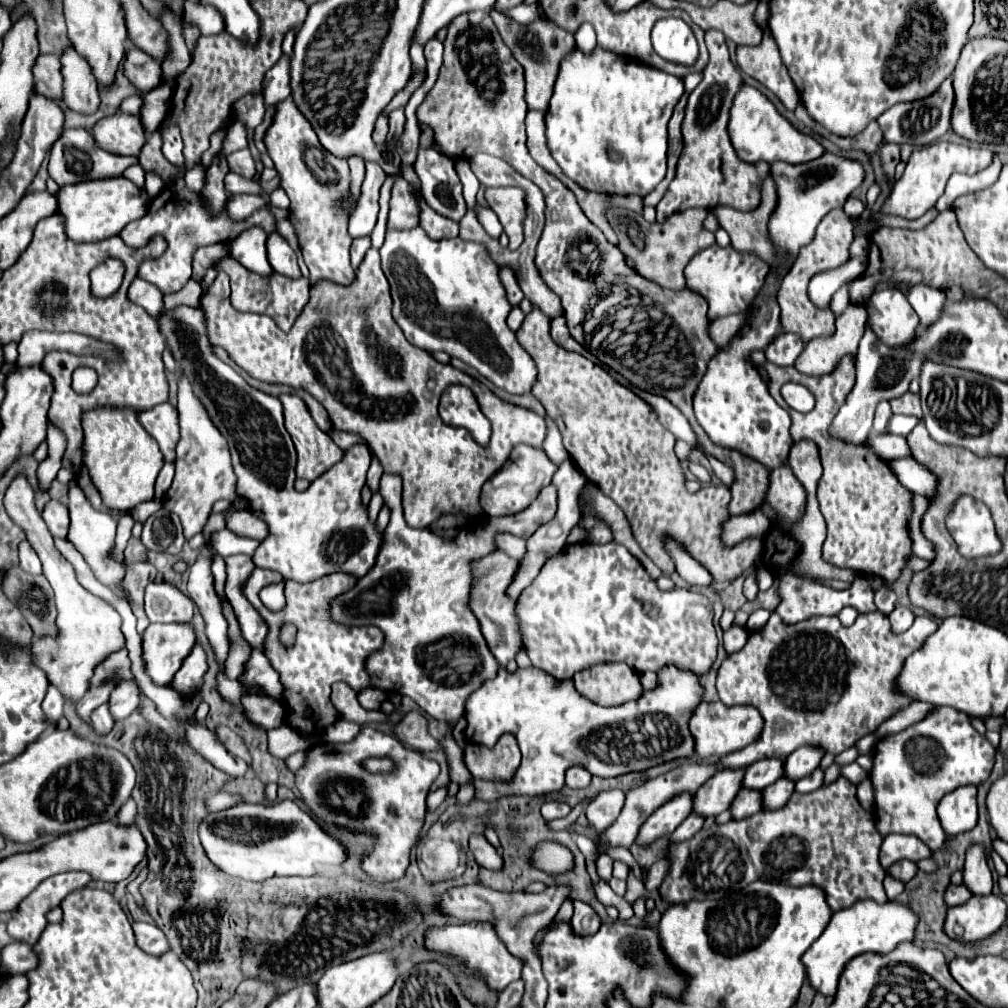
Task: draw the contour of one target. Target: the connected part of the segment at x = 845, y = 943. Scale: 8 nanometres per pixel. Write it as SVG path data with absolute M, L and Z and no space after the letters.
M866 899L866 901L854 903L848 909L834 913L830 923L826 925L824 933L818 937L818 941L814 941L812 947L802 955L802 963L806 967L806 977L812 985L812 989L816 989L822 995L834 997L836 987L838 987L838 977L840 977L844 965L852 957L856 957L860 953L868 953L868 951L888 953L898 943L912 941L916 923L918 923L918 917L912 913L912 909L902 903L896 903L896 901L878 905L876 901Z

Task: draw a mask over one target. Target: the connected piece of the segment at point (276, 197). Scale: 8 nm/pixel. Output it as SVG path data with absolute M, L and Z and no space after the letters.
M276 189L276 191L272 191L272 193L270 193L270 203L272 203L274 207L288 209L288 205L290 205L290 199L288 199L286 191L282 191L282 189Z

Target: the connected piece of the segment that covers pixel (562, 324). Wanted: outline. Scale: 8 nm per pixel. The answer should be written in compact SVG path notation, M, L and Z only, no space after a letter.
M564 317L552 319L552 339L554 339L560 347L564 347L564 349L568 349L568 351L578 351L578 343L572 341L572 335L568 333L566 319L564 319Z

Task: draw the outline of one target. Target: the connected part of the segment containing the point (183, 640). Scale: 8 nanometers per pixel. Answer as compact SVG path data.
M148 625L142 635L144 669L156 685L168 685L194 647L190 625Z

